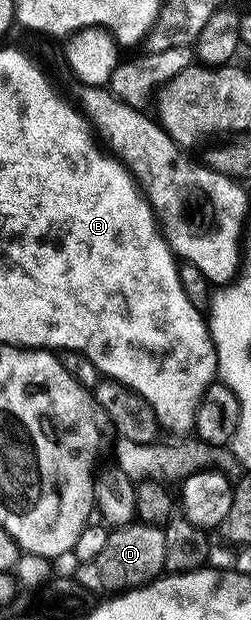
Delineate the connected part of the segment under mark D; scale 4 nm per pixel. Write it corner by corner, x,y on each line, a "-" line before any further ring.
133,523
113,528
106,539
106,547
102,547
94,559
81,561
75,567
76,582
86,587
94,595
115,595
125,589
137,589
149,585
165,572
166,539
164,529
159,525

